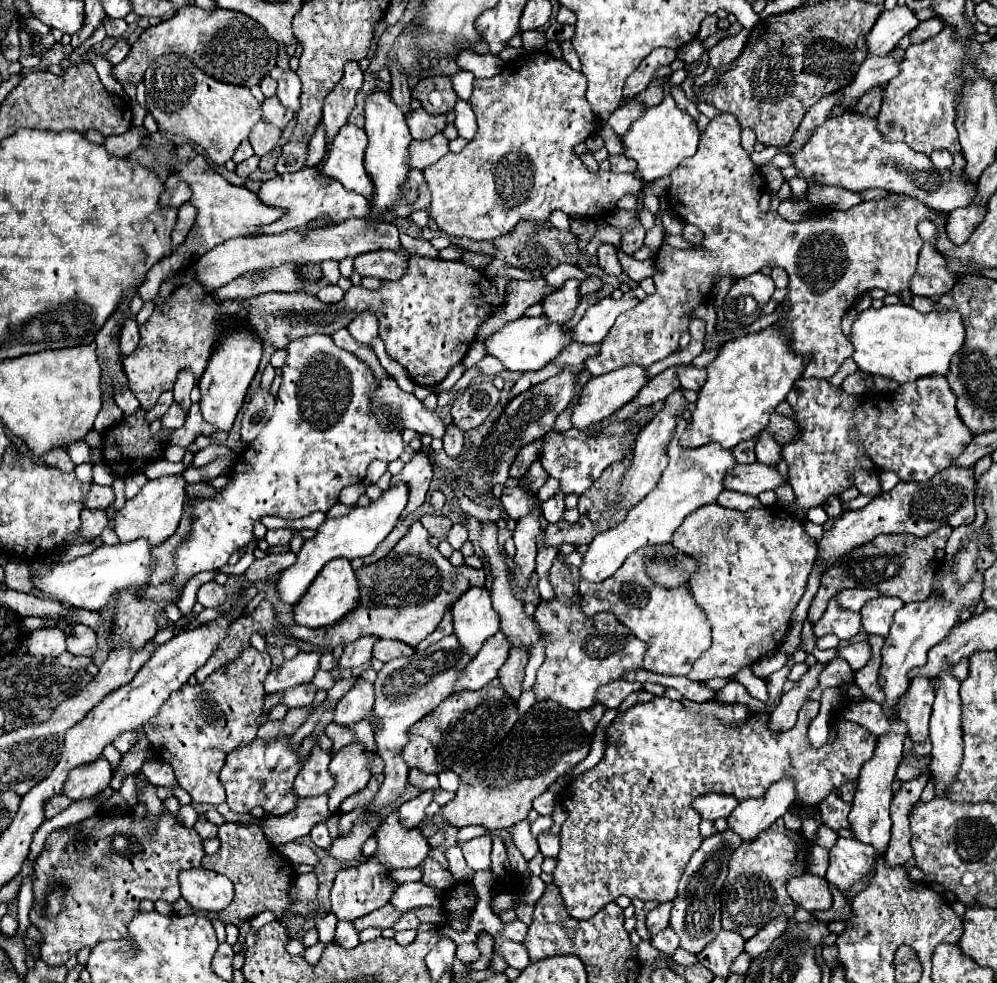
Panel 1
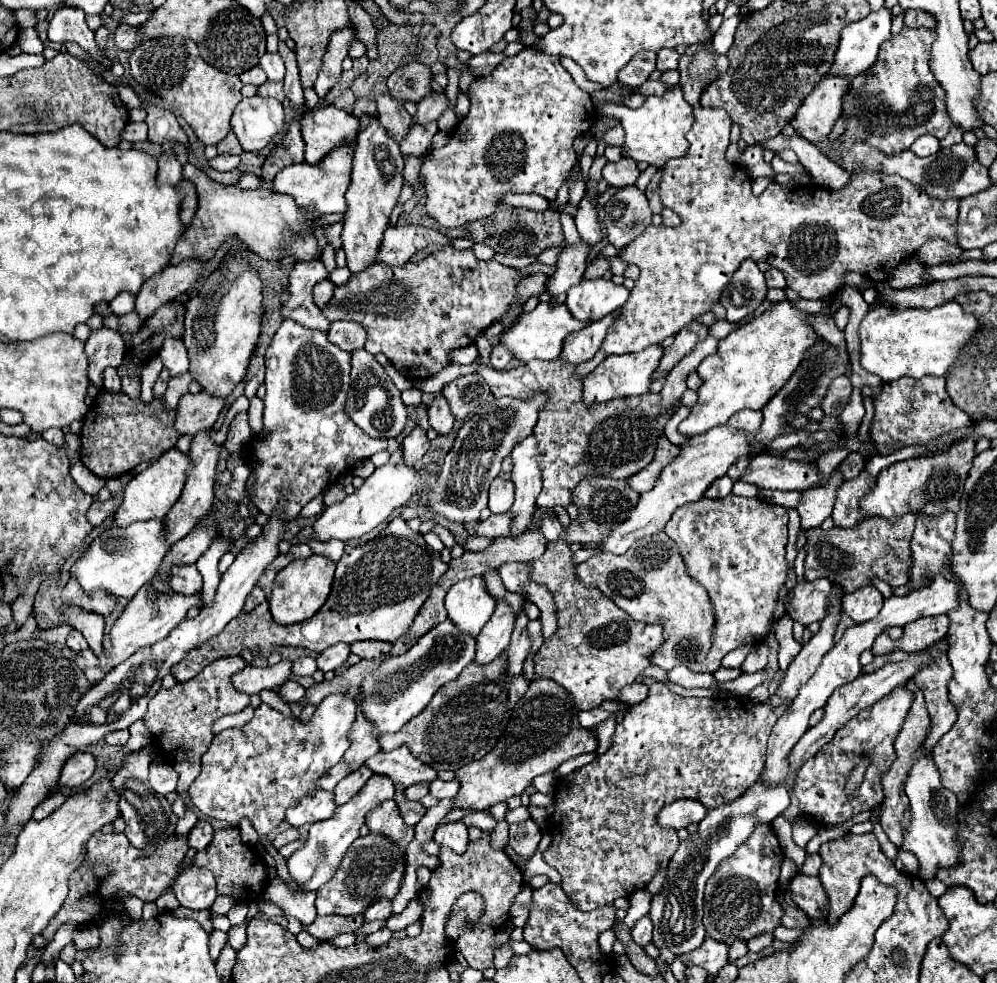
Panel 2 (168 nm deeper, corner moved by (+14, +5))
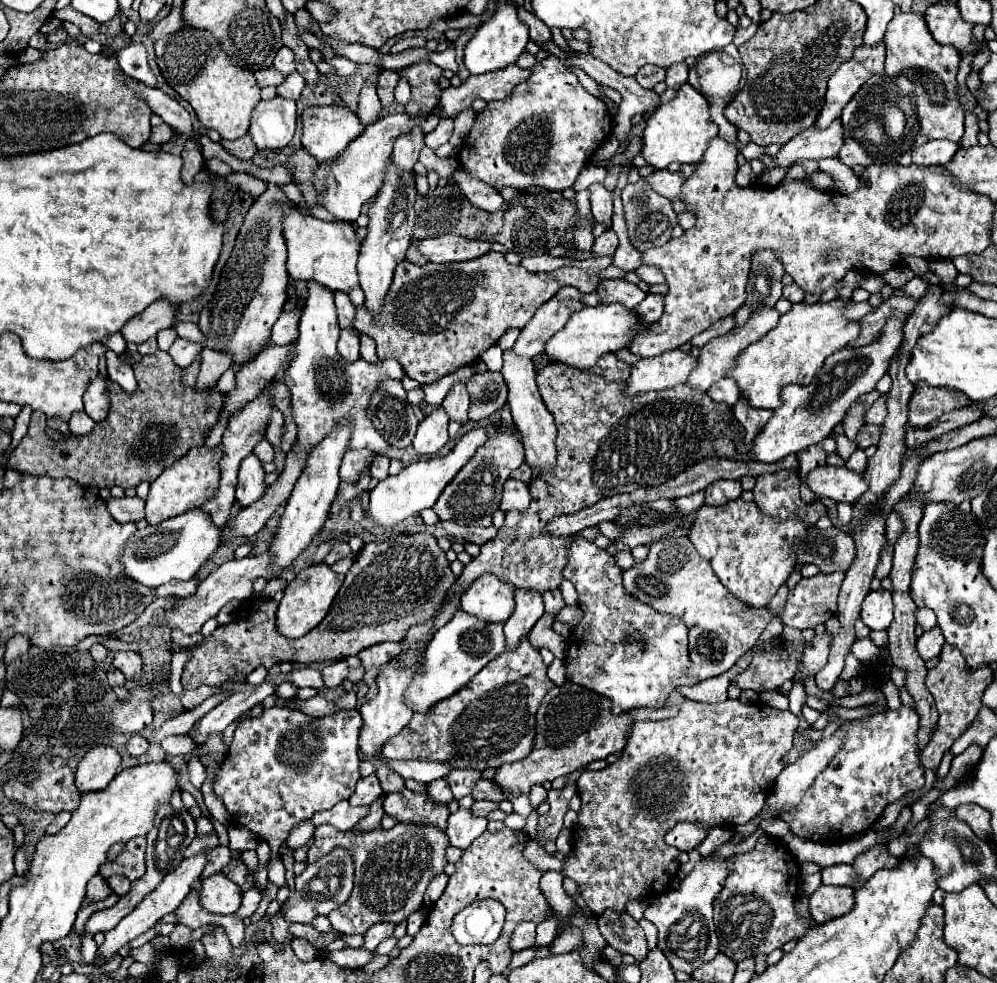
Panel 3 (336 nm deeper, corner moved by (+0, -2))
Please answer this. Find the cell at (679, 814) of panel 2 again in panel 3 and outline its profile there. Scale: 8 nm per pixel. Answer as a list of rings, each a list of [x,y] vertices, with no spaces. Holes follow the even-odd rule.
[[[679,823],[665,835],[665,843],[679,851],[691,851],[705,837],[707,837],[707,829],[699,827],[699,823]]]

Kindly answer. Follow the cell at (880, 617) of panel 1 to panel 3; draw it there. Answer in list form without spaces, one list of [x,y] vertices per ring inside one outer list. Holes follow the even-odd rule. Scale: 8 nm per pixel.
[[[885,589],[869,591],[861,605],[861,621],[869,629],[887,629],[893,621],[893,601],[891,593]]]

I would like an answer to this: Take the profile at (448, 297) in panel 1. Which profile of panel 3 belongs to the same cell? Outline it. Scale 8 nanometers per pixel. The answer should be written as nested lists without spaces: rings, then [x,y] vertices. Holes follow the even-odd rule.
[[[495,251],[473,261],[447,265],[427,263],[425,267],[421,267],[409,261],[401,261],[395,269],[395,277],[381,313],[369,315],[365,307],[359,307],[353,327],[359,333],[367,331],[367,335],[375,339],[379,359],[397,359],[403,371],[413,381],[417,381],[419,385],[429,385],[445,375],[455,373],[459,367],[473,363],[485,349],[495,345],[507,329],[523,329],[535,315],[537,307],[541,307],[559,291],[559,287],[565,285],[575,285],[581,289],[581,293],[593,293],[601,285],[601,277],[599,271],[583,271],[577,267],[561,267],[551,273],[529,273],[521,265],[507,263],[505,257]]]

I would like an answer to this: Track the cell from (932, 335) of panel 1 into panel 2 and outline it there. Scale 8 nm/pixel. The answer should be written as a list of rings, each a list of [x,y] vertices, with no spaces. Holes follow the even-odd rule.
[[[947,302],[935,308],[897,308],[879,304],[867,312],[859,326],[861,350],[859,364],[879,376],[883,382],[899,380],[903,376],[923,378],[927,374],[945,376],[949,366],[957,360],[965,344],[971,344],[977,336],[979,322],[975,316],[963,312],[957,302]]]

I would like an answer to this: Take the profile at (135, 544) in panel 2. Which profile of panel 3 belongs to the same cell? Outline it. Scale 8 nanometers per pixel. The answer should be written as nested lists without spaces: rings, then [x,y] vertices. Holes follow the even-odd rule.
[[[193,507],[183,515],[165,519],[163,523],[149,525],[137,531],[125,543],[125,549],[121,551],[121,563],[125,565],[125,571],[131,579],[155,589],[169,583],[171,579],[193,579],[197,571],[215,555],[221,541],[223,529],[217,527],[211,521],[211,515],[207,515],[203,509]]]

